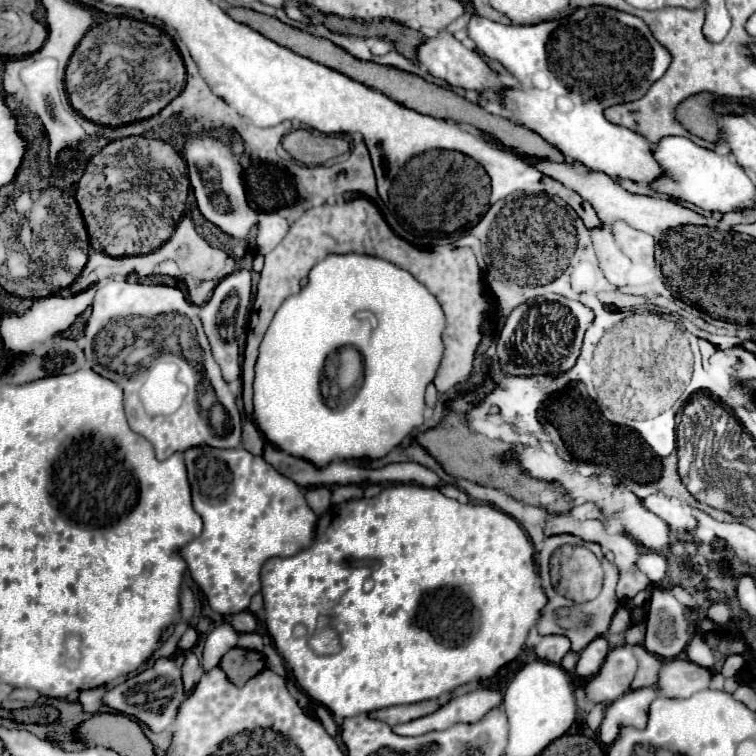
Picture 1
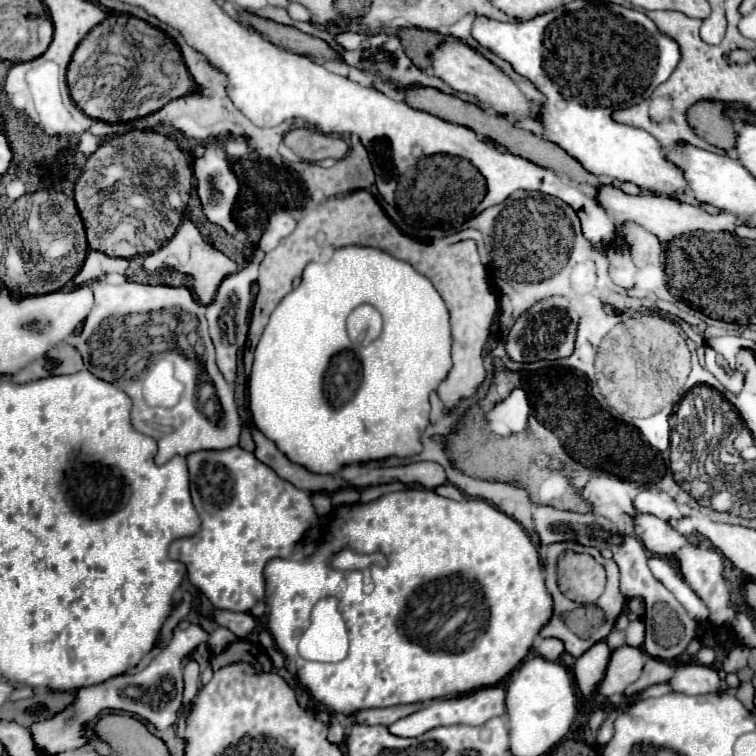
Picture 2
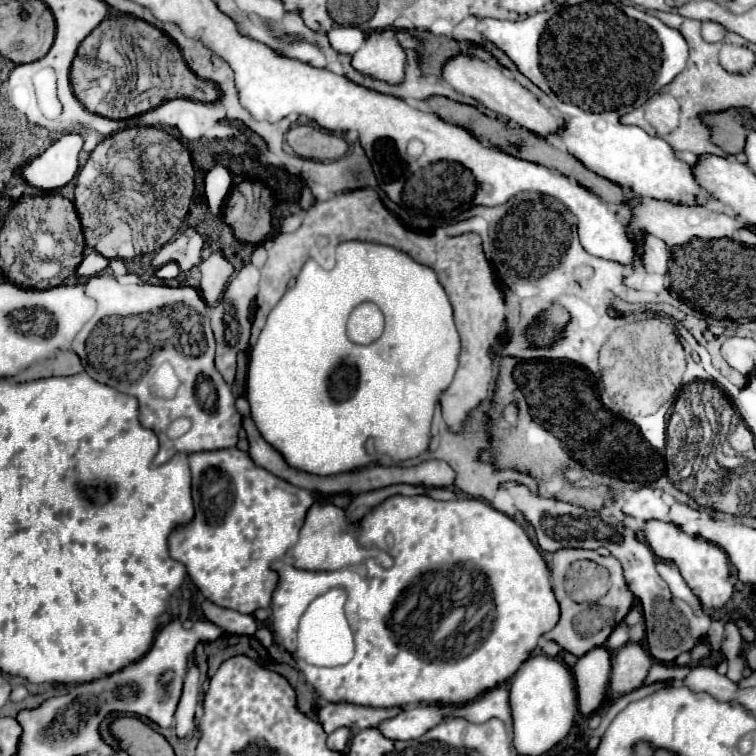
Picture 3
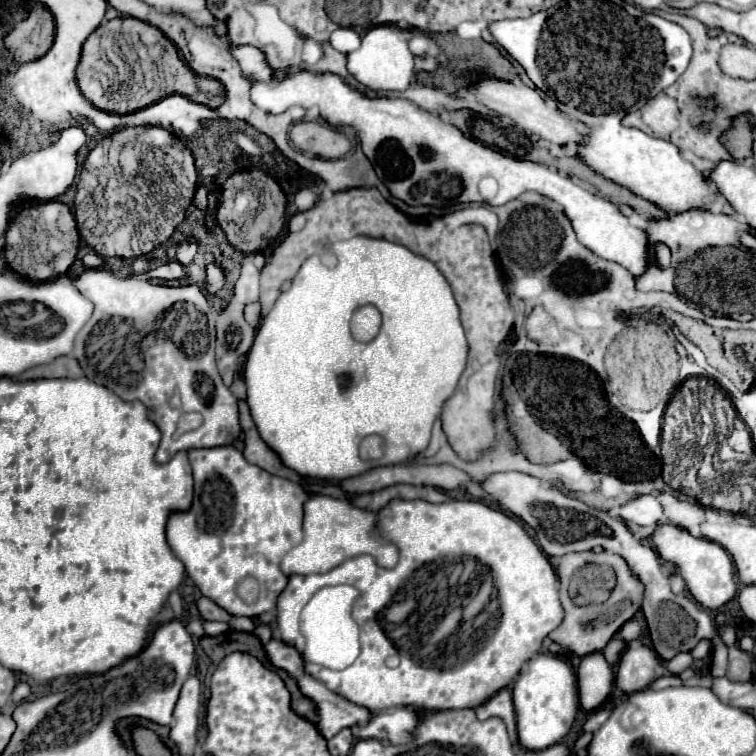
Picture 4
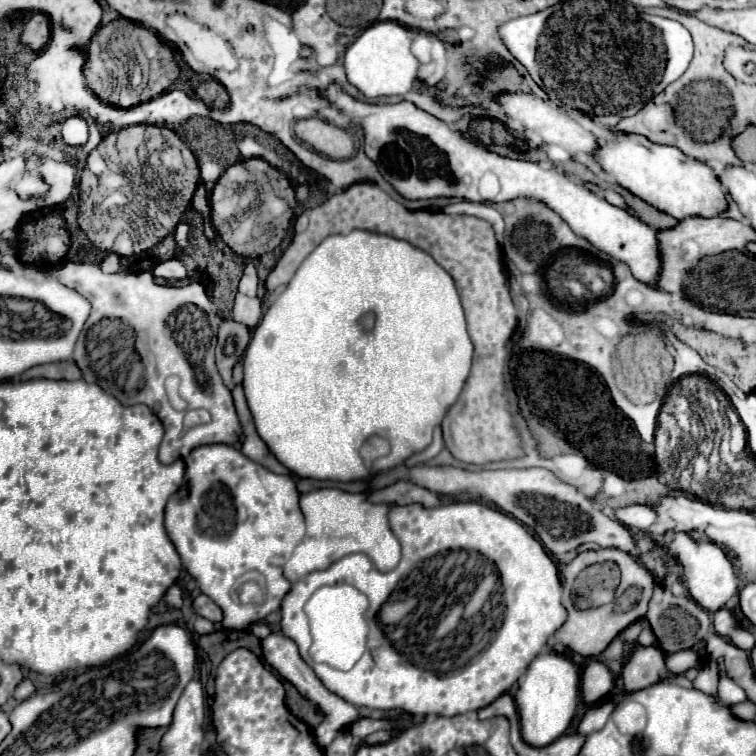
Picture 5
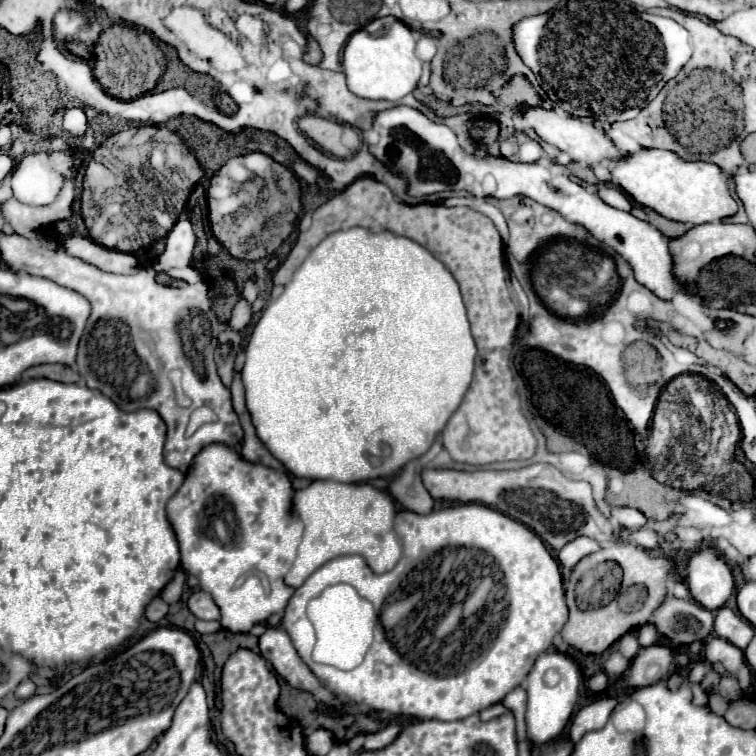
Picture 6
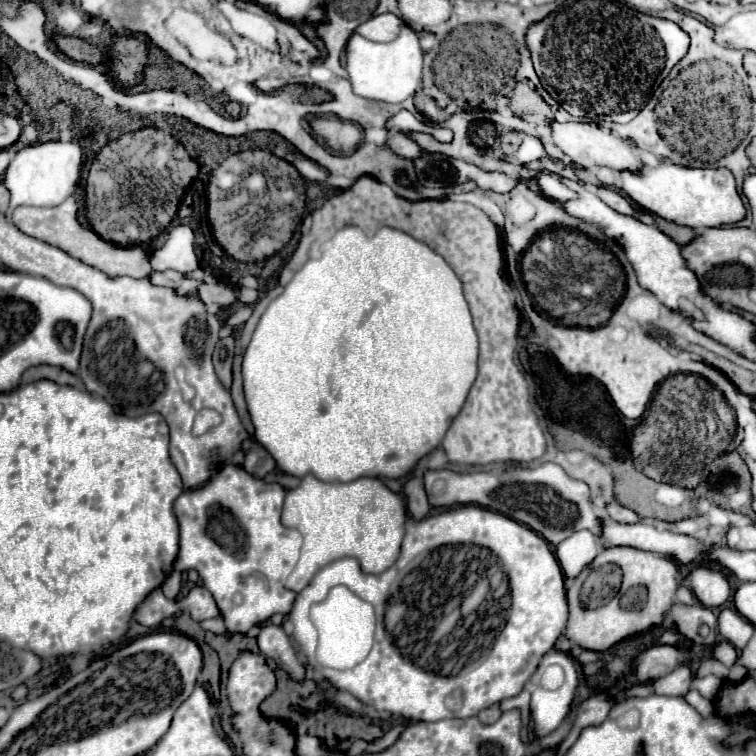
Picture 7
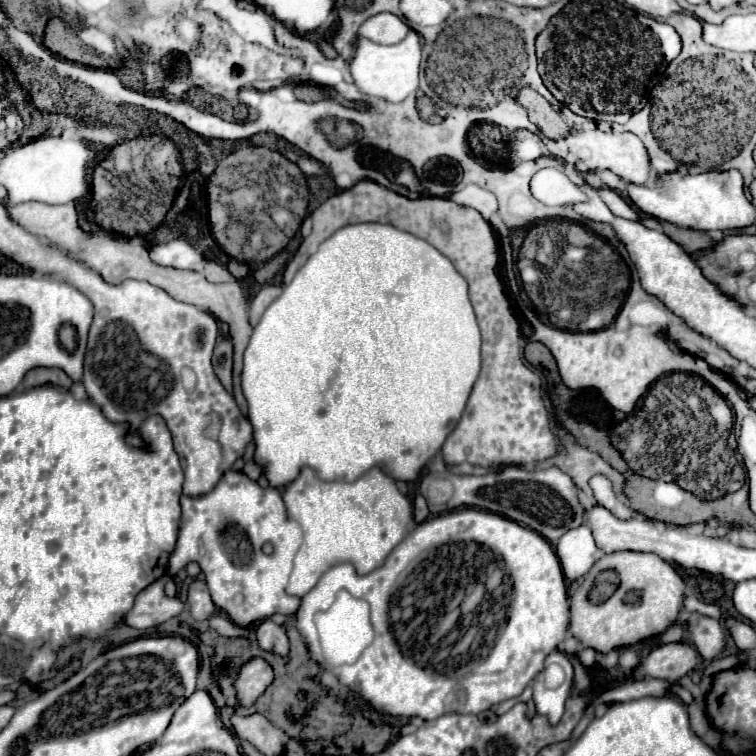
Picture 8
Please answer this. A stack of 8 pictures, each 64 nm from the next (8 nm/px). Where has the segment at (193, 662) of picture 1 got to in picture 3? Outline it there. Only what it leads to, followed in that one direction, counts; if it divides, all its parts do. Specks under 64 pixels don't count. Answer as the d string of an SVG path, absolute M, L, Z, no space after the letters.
M190 664L186 678L184 678L184 690L182 698L176 710L176 734L184 738L194 728L194 714L200 702L200 674L196 664Z

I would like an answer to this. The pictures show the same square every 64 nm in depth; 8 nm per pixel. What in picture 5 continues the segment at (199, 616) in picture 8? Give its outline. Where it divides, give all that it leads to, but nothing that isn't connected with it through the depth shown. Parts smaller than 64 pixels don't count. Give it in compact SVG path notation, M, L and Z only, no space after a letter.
M200 594L200 596L194 600L194 610L196 610L202 618L206 618L206 620L210 620L210 622L220 622L220 620L222 620L220 608L218 608L208 596L204 596L204 594Z

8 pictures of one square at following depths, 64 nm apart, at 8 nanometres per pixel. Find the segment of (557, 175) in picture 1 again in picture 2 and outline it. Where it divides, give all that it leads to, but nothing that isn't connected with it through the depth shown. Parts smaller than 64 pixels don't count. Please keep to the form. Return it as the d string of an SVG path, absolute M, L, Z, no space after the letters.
M602 182L596 190L594 190L594 198L596 202L610 210L612 218L618 220L618 222L634 222L638 226L642 226L646 232L654 234L660 242L668 242L672 240L674 236L680 236L680 234L686 234L686 232L694 232L694 230L704 230L704 232L720 232L720 230L730 230L736 226L734 222L734 216L730 216L728 212L720 212L716 216L704 212L702 208L698 206L692 206L692 204L682 204L678 200L672 200L672 198L664 198L664 196L650 196L650 194L640 194L640 196L630 196L626 192L622 192L620 188L608 184L608 182Z

